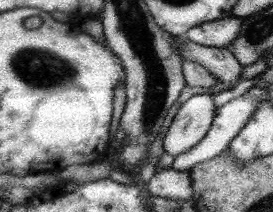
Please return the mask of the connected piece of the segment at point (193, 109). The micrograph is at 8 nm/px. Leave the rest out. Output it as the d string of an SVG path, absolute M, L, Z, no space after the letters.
M207 93L186 100L163 138L164 152L179 156L197 146L205 138L216 108L213 97Z

